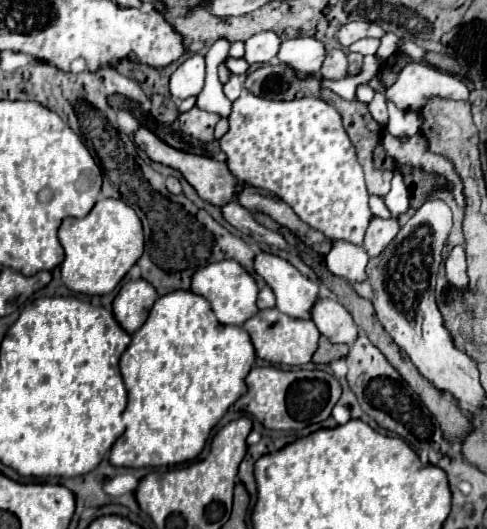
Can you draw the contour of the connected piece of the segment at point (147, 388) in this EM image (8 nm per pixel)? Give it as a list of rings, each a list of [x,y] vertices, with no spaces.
[[[192,291],[160,297],[146,323],[120,357],[126,385],[125,431],[112,445],[114,467],[164,467],[196,459],[228,407],[246,393],[246,373],[256,359],[244,327],[218,323],[210,303]]]

